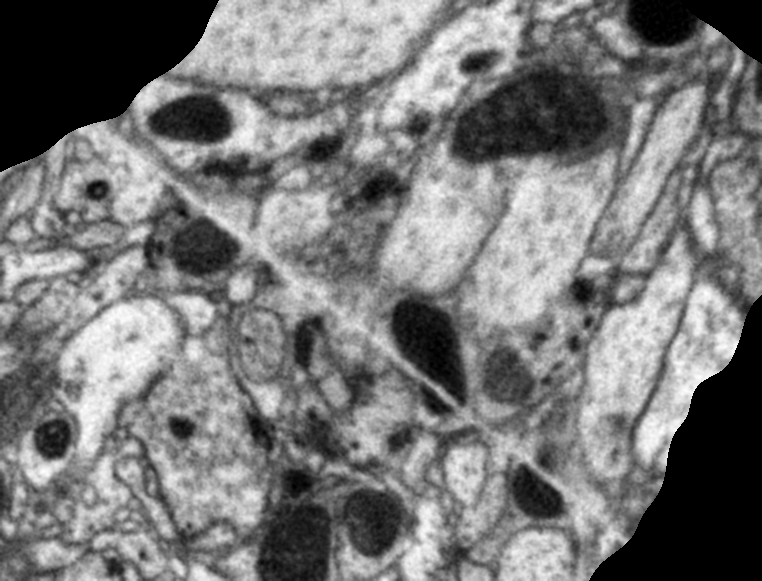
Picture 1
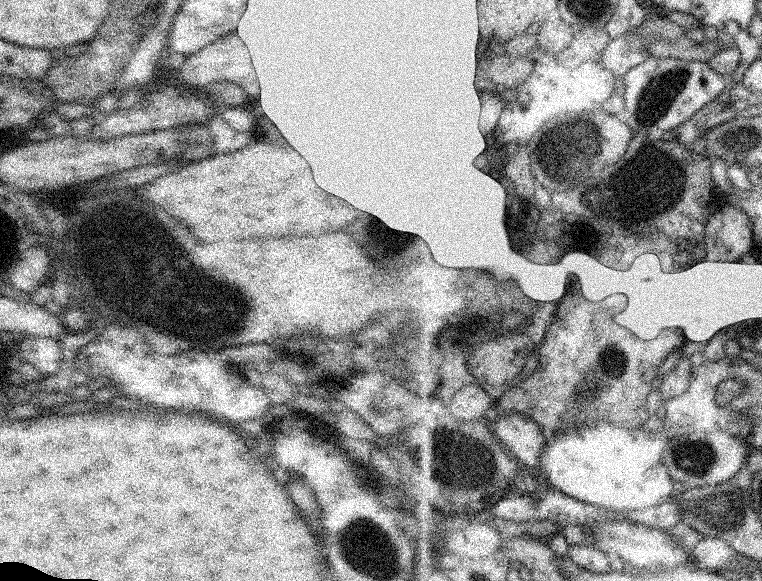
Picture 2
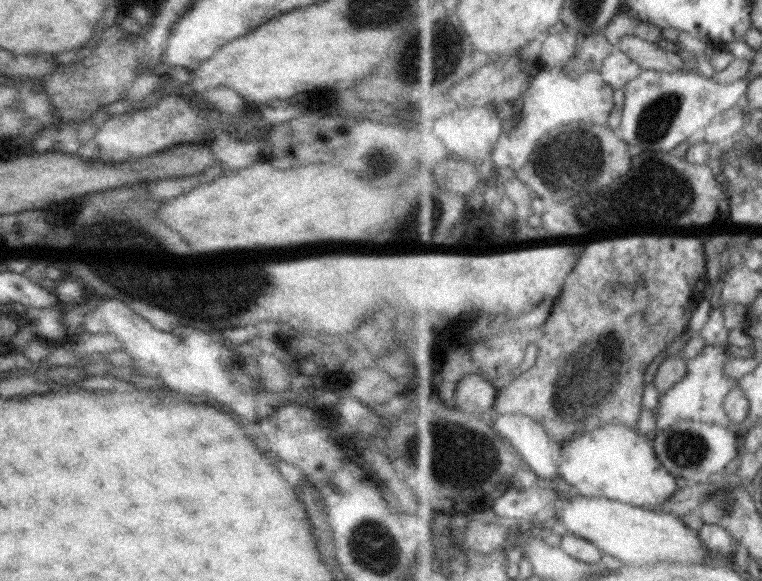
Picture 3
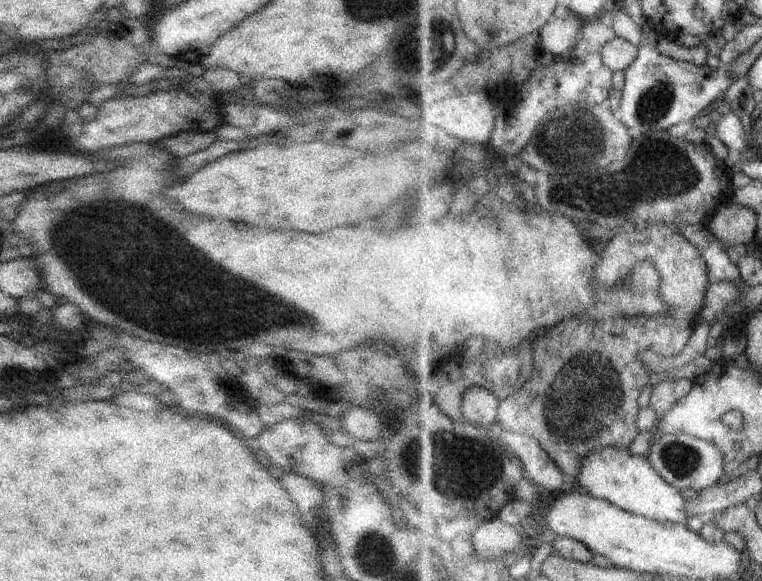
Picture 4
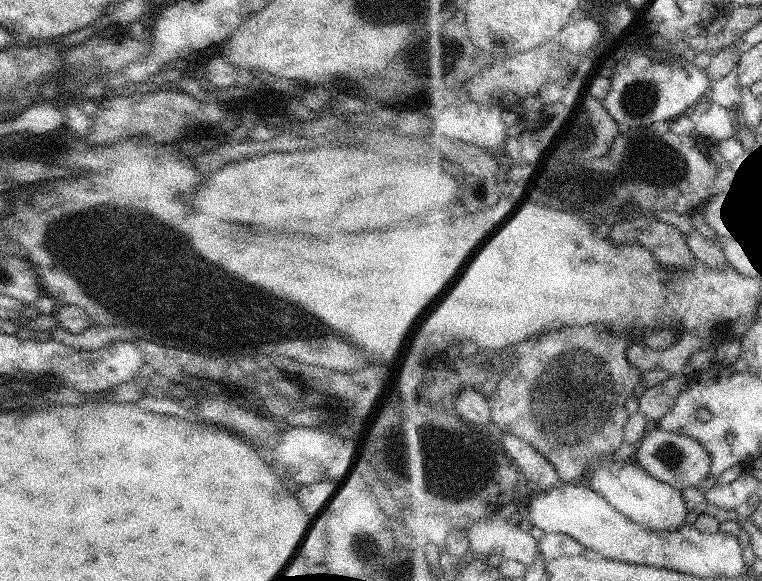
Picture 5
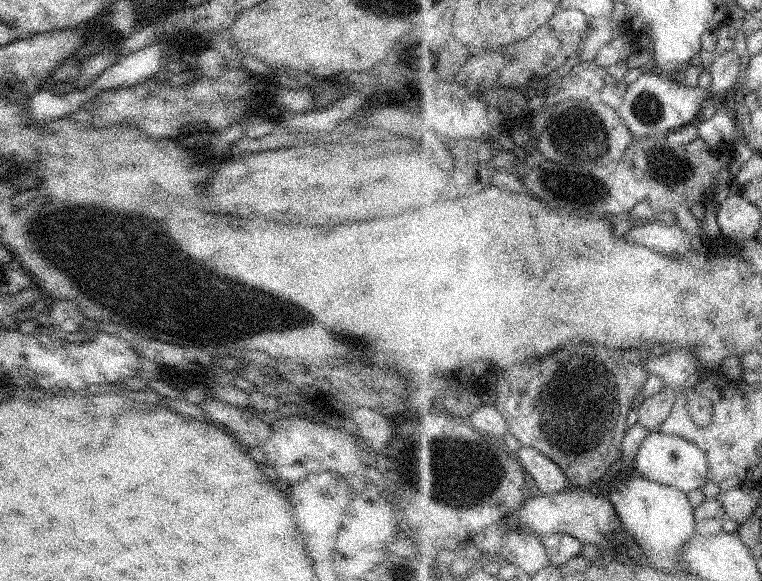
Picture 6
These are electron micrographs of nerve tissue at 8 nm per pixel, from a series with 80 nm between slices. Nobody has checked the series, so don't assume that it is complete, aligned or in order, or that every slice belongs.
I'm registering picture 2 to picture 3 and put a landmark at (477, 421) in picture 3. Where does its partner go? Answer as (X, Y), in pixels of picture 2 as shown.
(477, 428)

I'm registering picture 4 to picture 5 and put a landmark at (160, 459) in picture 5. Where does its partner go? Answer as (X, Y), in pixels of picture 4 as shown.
(149, 452)

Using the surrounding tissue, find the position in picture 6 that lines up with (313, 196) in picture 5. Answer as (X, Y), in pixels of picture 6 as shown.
(304, 190)

